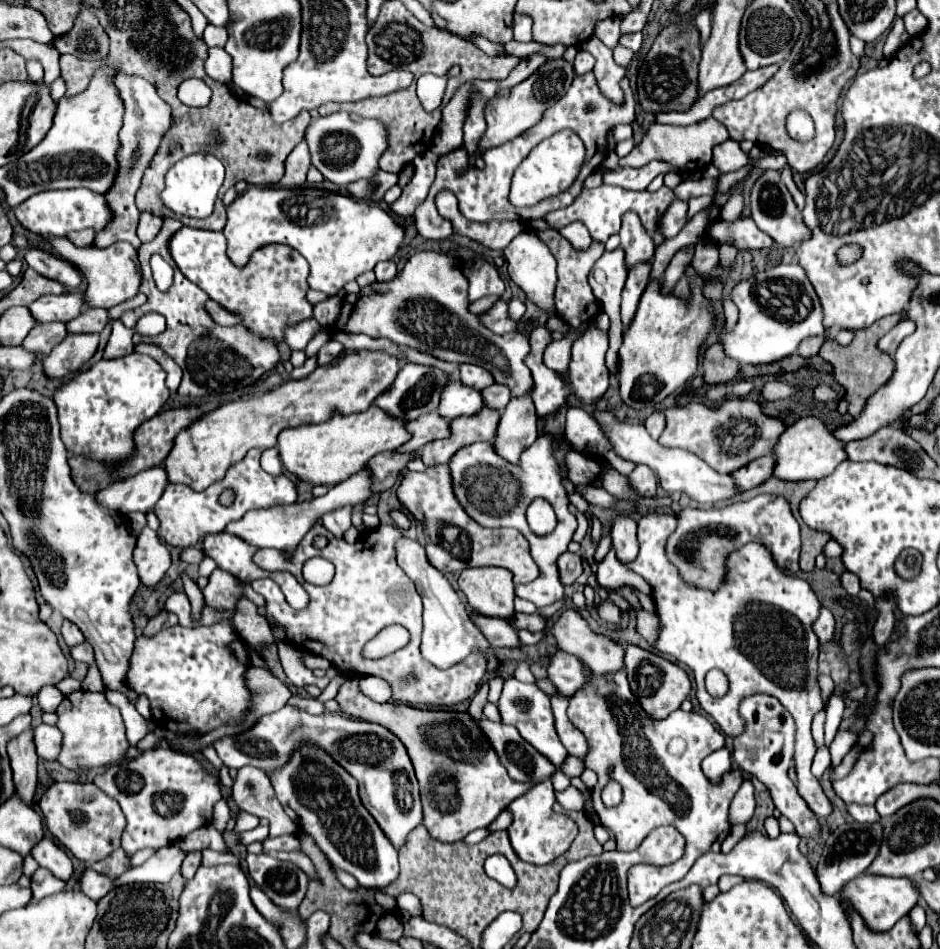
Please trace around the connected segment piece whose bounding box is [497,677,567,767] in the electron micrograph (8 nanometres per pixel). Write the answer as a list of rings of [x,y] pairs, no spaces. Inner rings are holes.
[[[515,677],[505,679],[503,693],[497,701],[497,707],[499,707],[499,713],[501,713],[501,723],[517,727],[517,731],[521,733],[521,737],[527,743],[531,743],[539,753],[543,753],[547,759],[551,759],[551,763],[561,767],[563,759],[567,757],[567,749],[563,747],[563,743],[559,743],[559,737],[555,735],[555,721],[553,721],[553,715],[551,715],[549,697],[537,685],[521,683]]]

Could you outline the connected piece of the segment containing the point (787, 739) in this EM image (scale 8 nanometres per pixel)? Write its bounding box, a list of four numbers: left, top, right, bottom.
[733,695,819,839]

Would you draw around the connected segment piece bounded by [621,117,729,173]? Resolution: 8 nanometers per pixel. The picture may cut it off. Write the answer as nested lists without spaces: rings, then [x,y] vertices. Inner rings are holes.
[[[707,117],[707,119],[699,121],[699,123],[685,125],[685,127],[651,123],[647,133],[643,135],[641,143],[627,157],[621,159],[621,165],[643,167],[643,165],[647,165],[651,161],[665,161],[665,163],[671,163],[671,167],[675,167],[675,169],[695,173],[695,171],[703,171],[703,167],[707,167],[711,163],[713,147],[727,141],[727,139],[729,139],[727,129],[723,127],[723,123],[719,123],[713,117]]]

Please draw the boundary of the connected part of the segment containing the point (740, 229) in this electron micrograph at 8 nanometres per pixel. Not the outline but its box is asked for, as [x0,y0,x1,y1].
[709,219,773,251]

